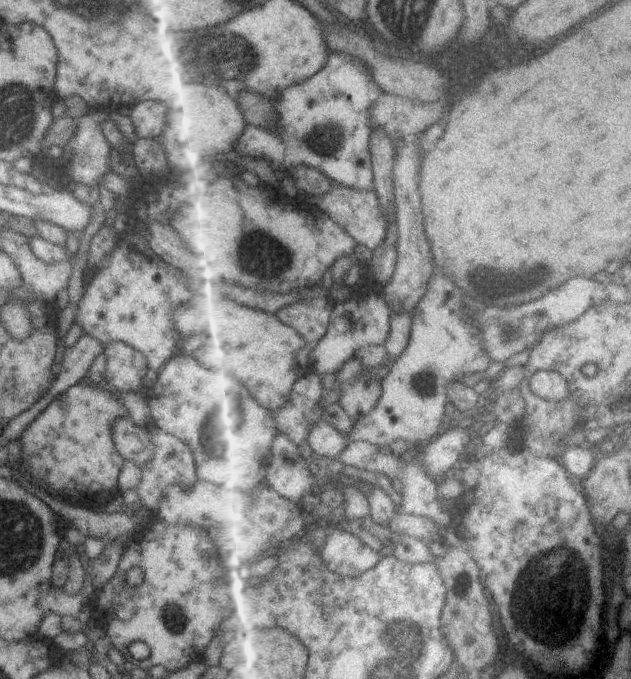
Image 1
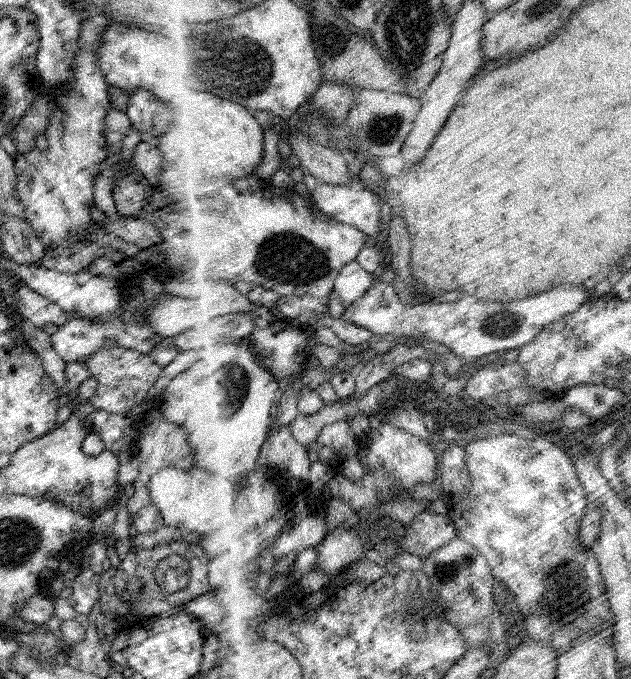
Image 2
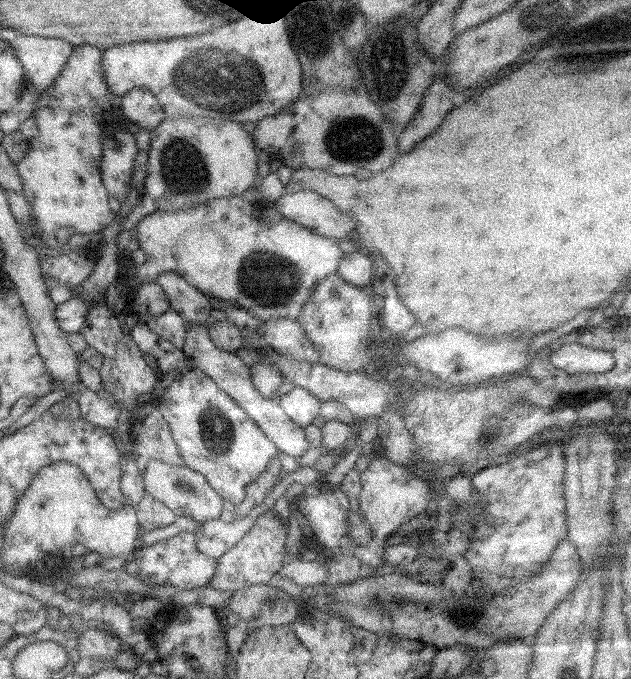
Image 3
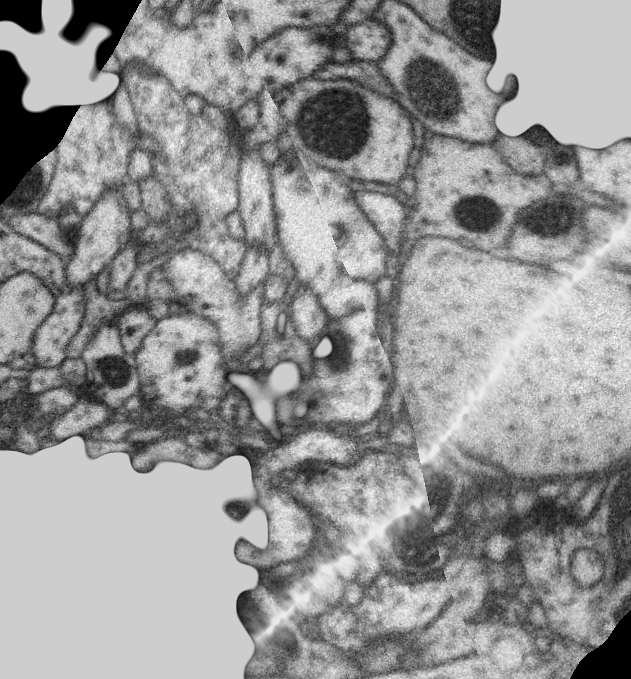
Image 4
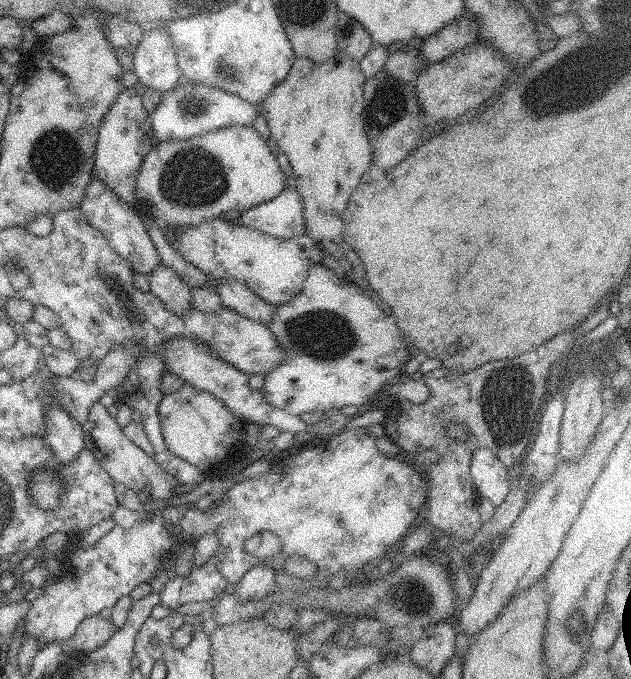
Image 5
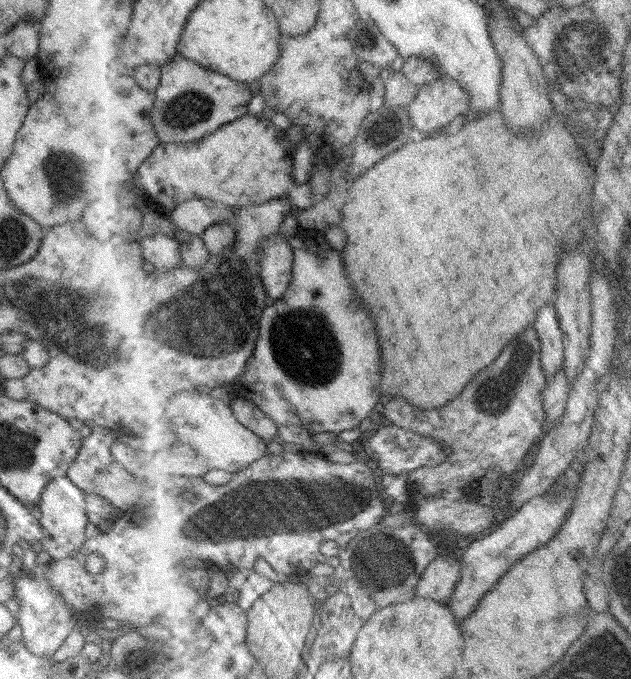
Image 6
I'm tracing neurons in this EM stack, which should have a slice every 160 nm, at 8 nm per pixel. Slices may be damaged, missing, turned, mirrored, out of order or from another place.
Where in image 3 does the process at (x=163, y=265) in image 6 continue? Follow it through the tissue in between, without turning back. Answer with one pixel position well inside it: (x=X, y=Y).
(x=230, y=375)

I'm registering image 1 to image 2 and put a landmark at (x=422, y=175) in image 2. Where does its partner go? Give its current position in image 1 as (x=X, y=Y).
(x=414, y=179)

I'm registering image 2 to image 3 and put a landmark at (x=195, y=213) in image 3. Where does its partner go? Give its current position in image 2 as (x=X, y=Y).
(x=211, y=207)

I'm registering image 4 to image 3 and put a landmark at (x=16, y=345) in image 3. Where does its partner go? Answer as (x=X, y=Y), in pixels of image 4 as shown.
(x=90, y=162)

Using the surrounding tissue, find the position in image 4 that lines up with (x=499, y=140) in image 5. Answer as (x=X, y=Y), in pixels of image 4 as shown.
(x=595, y=297)

